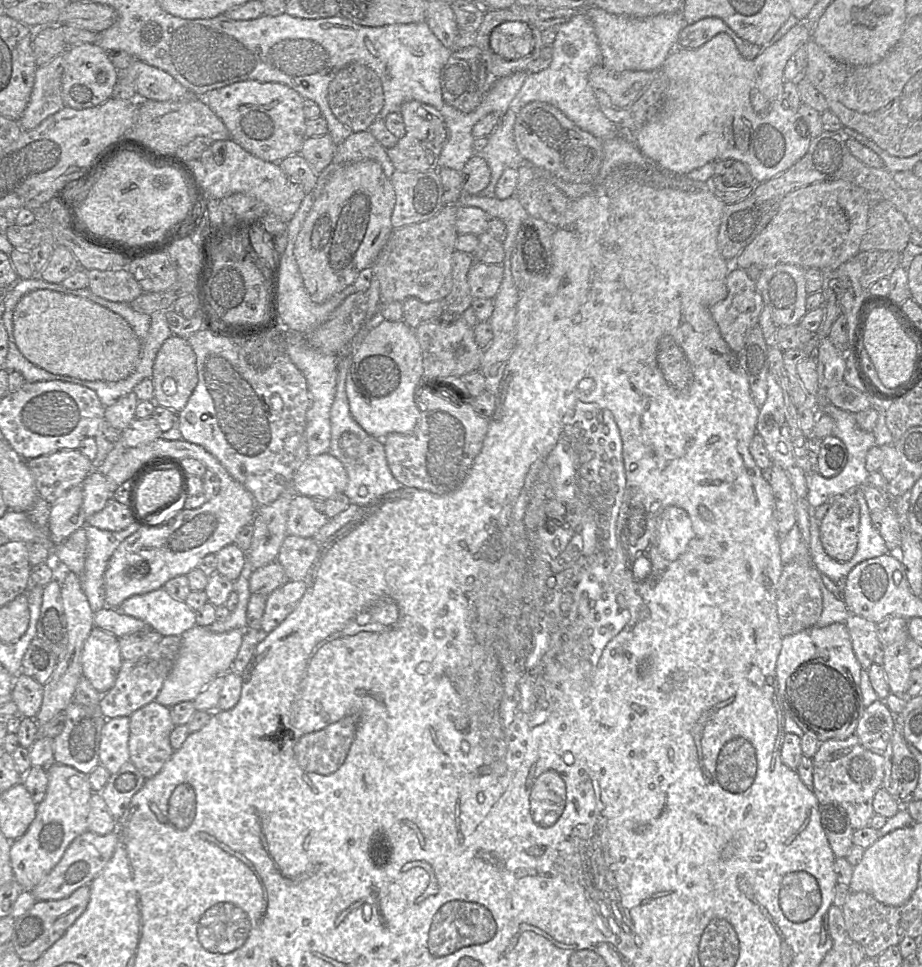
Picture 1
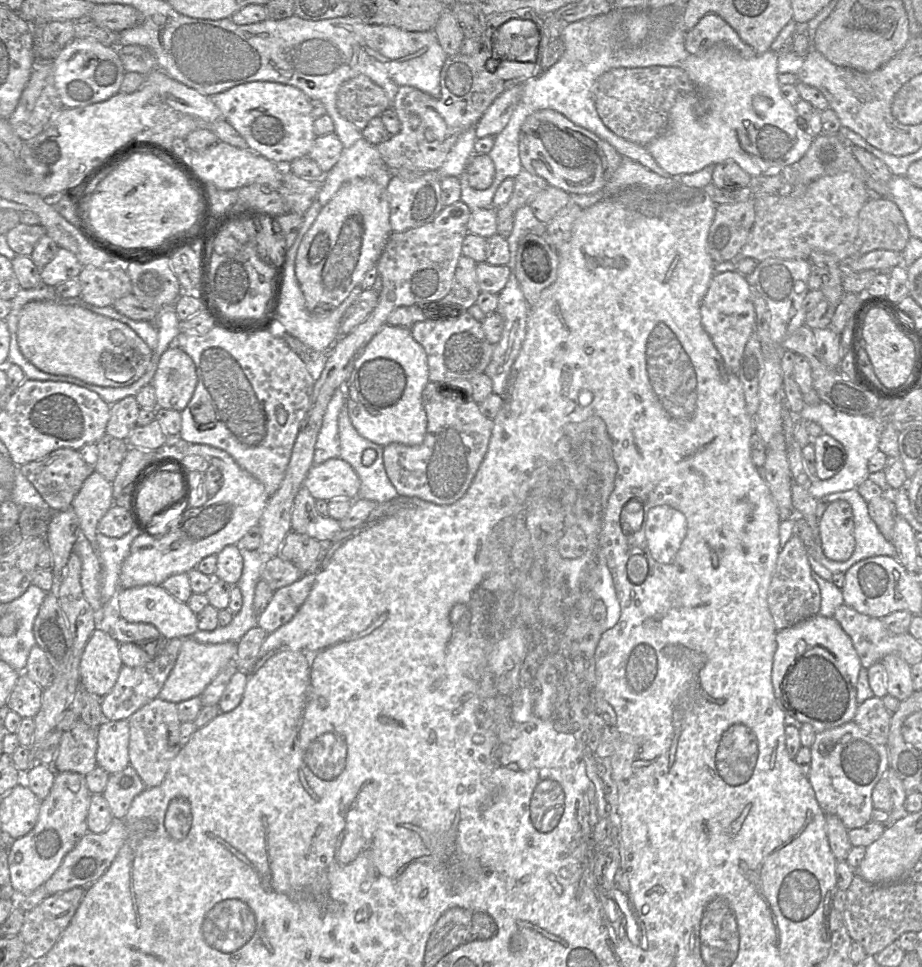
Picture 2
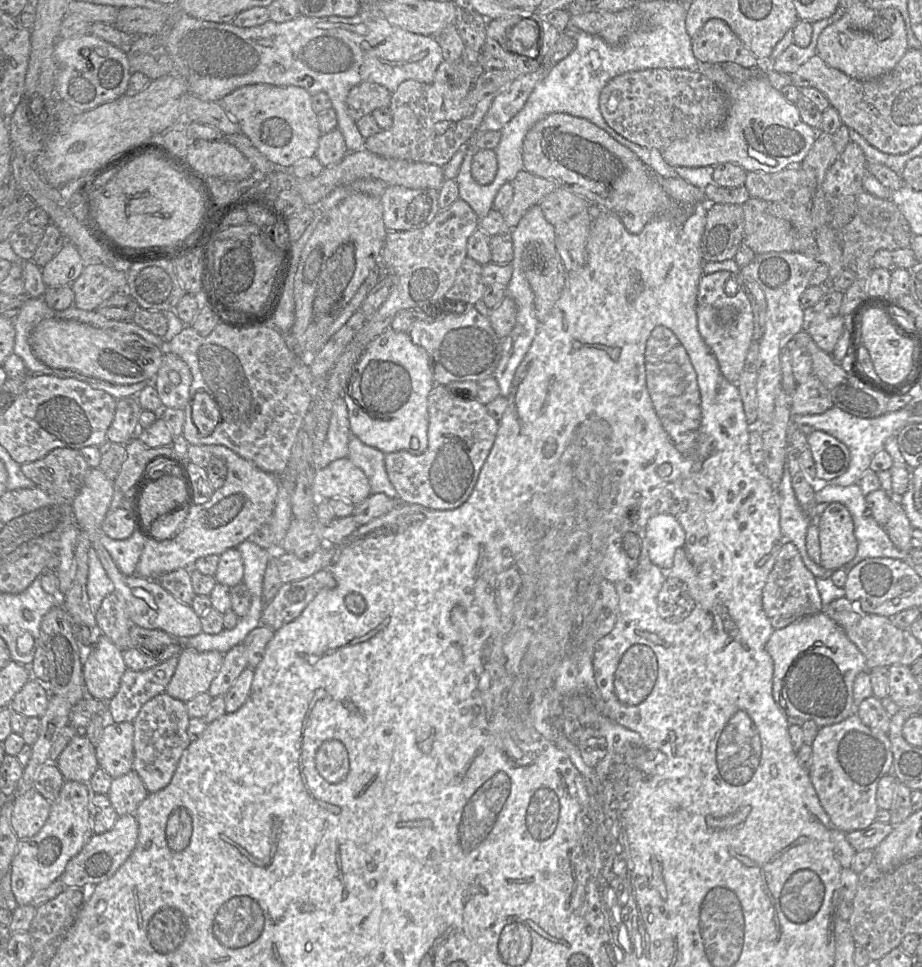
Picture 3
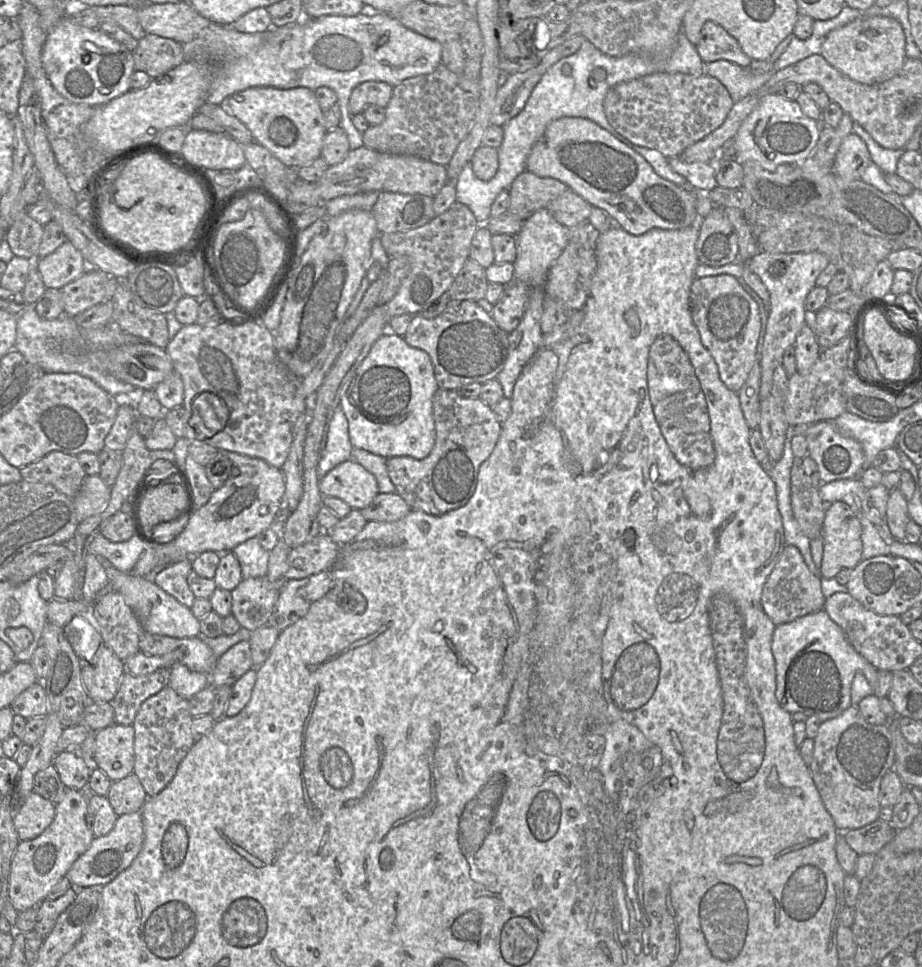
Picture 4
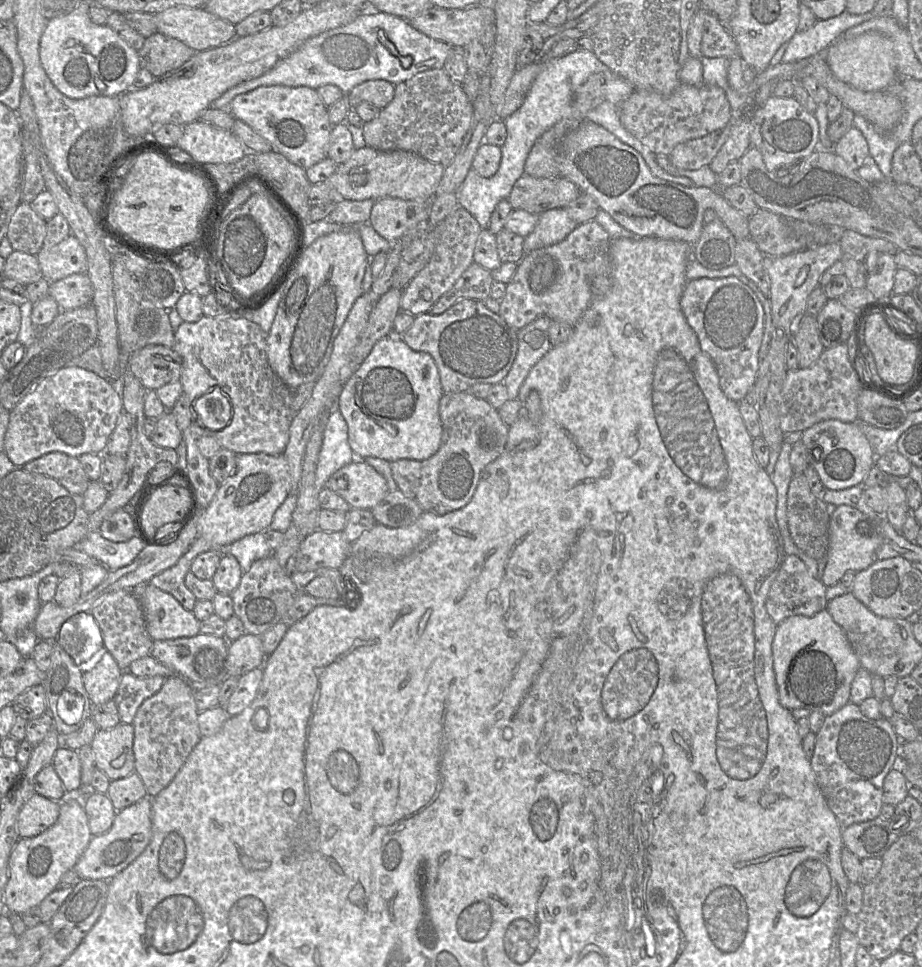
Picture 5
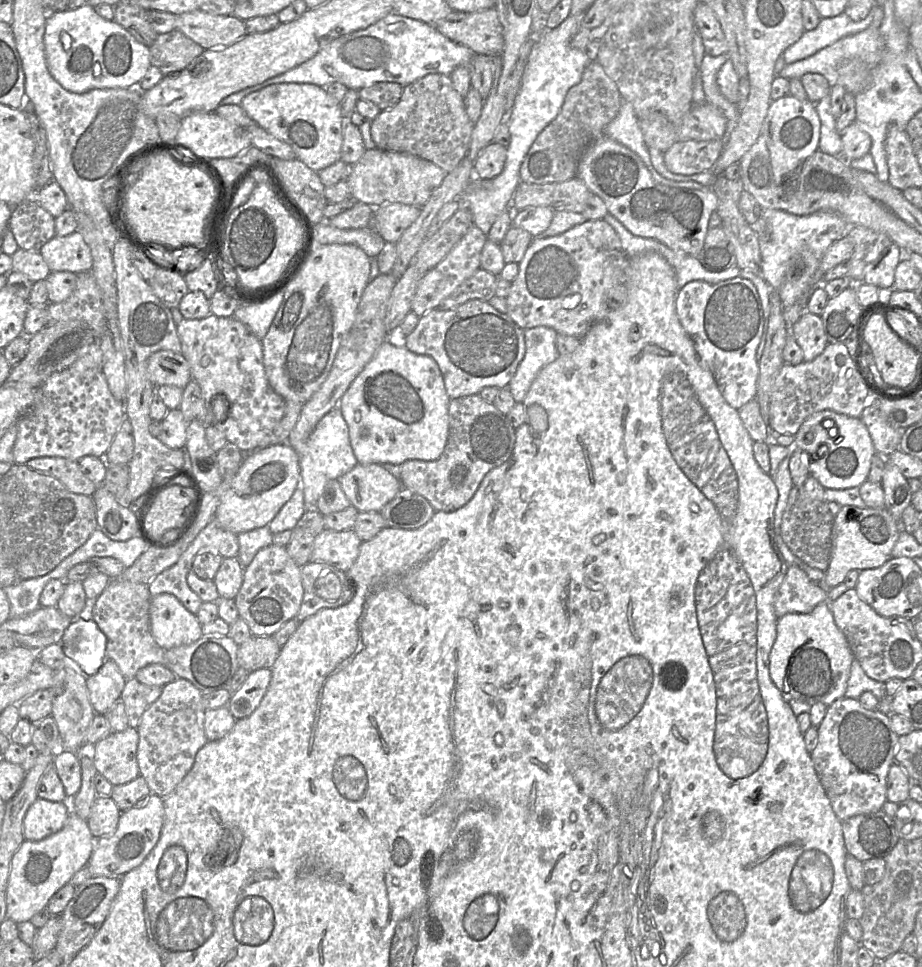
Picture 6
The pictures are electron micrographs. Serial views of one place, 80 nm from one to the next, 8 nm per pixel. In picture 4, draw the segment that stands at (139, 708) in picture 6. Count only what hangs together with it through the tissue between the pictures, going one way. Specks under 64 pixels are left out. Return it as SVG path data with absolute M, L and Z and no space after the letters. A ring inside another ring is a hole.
M167 667L139 676L134 676L126 670L116 695L109 702L114 709L114 722L132 725L141 704L168 686L169 679L170 668Z

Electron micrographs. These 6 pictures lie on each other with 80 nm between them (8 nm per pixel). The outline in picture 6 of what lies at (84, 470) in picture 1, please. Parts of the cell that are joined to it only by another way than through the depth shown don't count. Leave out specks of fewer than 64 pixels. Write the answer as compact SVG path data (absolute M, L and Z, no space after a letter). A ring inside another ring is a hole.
M38 457L25 464L31 470L55 477L73 493L92 496L97 489L97 485L83 474L78 461L62 457Z

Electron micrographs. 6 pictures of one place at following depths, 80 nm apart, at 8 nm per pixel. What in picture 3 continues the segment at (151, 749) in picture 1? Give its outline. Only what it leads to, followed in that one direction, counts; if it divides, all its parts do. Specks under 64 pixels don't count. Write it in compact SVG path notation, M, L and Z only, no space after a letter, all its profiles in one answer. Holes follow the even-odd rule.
M163 692L144 703L132 721L134 727L133 770L142 779L149 793L165 788L171 781L182 753L190 744L187 733L189 719L185 702Z

